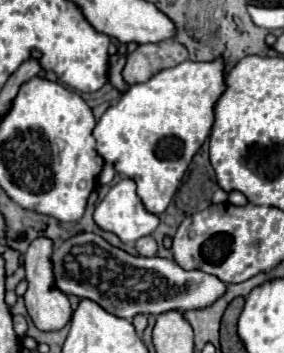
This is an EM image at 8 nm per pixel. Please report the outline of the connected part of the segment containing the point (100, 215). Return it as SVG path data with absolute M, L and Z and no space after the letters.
M120 179L110 187L94 211L94 221L100 229L116 233L124 243L150 235L160 223L158 215L146 211L132 179Z

